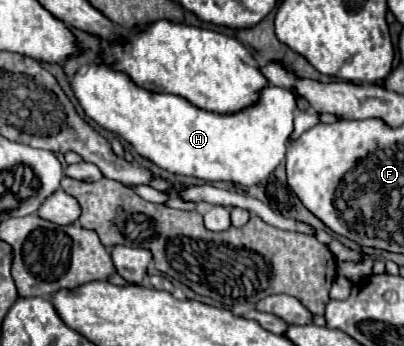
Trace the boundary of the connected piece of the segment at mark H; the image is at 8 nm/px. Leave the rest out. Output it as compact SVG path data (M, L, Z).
M90 65L90 69L84 75L76 73L70 79L70 85L90 119L94 119L104 129L122 135L142 157L150 159L158 167L170 173L188 175L210 183L232 181L242 187L250 187L264 181L286 159L288 141L290 135L294 133L294 113L298 109L298 97L290 89L266 85L258 93L258 99L252 105L228 115L212 113L194 107L190 101L178 95L162 95L146 91L134 85L124 73L112 71L106 65Z

